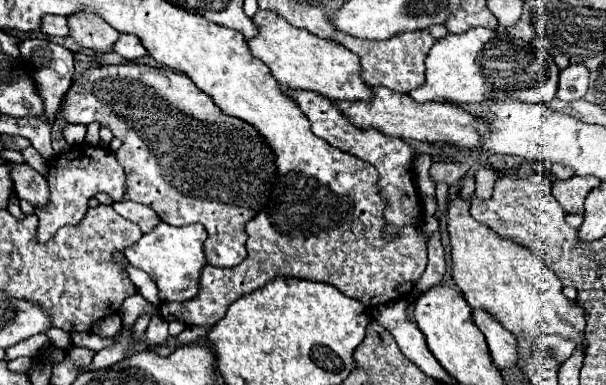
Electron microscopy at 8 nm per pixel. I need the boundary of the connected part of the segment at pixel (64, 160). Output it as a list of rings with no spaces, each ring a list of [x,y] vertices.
[[[86,142],[70,146],[66,154],[56,154],[50,160],[46,180],[48,180],[50,200],[46,206],[36,206],[36,216],[40,220],[36,236],[40,242],[48,242],[48,238],[52,238],[58,228],[66,224],[76,224],[80,218],[84,218],[84,212],[89,208],[88,201],[98,192],[106,192],[114,200],[122,200],[126,184],[124,170],[118,164],[114,152],[110,148],[90,146]]]

